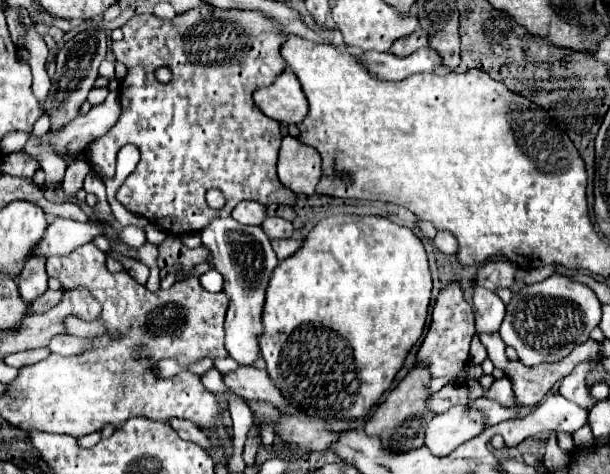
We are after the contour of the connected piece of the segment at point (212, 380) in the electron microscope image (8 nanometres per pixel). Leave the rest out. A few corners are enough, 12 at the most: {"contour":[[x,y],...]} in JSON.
{"contour":[[211,368],[201,378],[207,390],[215,394],[233,394],[223,382],[217,368]]}

